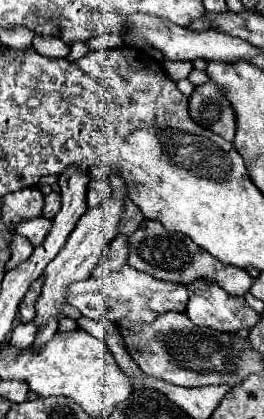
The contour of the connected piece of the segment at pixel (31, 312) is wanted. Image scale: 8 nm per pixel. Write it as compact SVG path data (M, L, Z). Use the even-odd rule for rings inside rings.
M37 279L37 281L29 287L25 299L21 301L21 307L19 307L21 323L29 323L29 321L35 317L35 303L37 303L37 299L39 299L39 295L41 295L41 285L43 285L43 279Z

